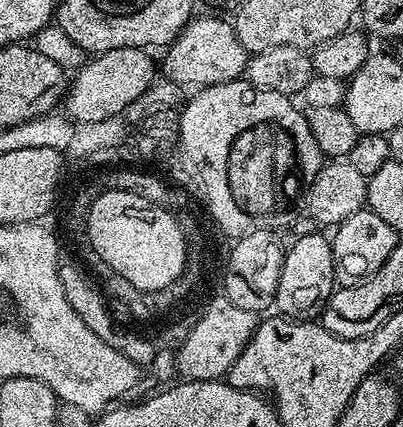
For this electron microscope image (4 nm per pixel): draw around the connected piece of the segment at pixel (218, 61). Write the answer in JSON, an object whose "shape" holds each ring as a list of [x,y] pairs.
{"shape":[[[201,16],[189,21],[185,25],[185,31],[177,35],[176,40],[168,45],[165,56],[165,68],[163,64],[164,79],[173,80],[177,84],[191,86],[194,84],[194,89],[210,88],[216,84],[222,84],[228,80],[240,80],[244,77],[245,67],[249,64],[250,53],[243,46],[243,42],[239,42],[237,33],[233,30],[232,23],[224,24],[221,20],[216,20],[213,16]]]}

